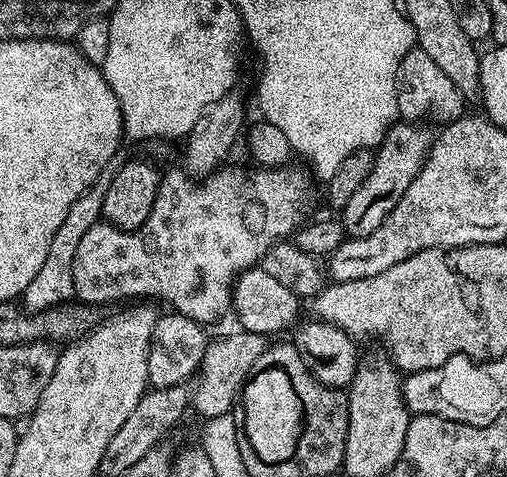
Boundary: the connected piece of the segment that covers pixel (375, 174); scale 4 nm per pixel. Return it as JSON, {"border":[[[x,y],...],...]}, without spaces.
{"border":[[[399,119],[387,130],[382,145],[378,146],[375,153],[375,166],[369,171],[365,183],[361,183],[361,187],[357,187],[353,195],[349,195],[341,210],[343,232],[348,238],[373,235],[373,231],[377,231],[377,227],[385,223],[389,211],[397,207],[397,199],[405,195],[406,188],[419,174],[419,168],[431,150],[433,133],[425,126],[423,123]]]}

